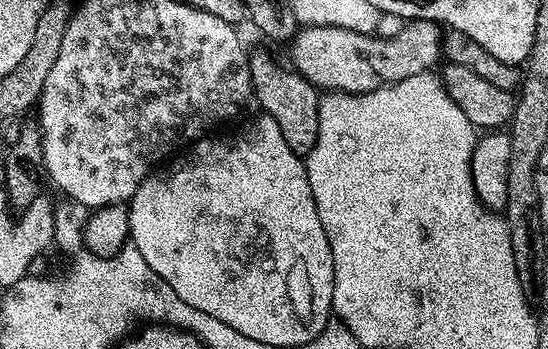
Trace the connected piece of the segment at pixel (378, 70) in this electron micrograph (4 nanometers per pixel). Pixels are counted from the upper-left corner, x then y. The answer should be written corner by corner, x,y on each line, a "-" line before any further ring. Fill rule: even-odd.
407,21
405,27
400,31
400,35
392,35
391,37
380,37
377,35
367,35
364,33
357,33
354,30
341,29
338,26
310,26
299,28
298,32
294,34
293,41
289,42
288,49
290,49
290,57
293,68
301,73
303,77
307,77
315,87
322,91
334,91
339,93
367,93
373,89
379,89
385,85
396,83
400,79
408,79
408,75
420,75
421,73
431,72
443,60
444,57
444,33
437,21

